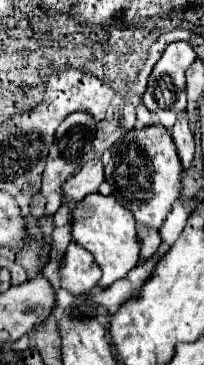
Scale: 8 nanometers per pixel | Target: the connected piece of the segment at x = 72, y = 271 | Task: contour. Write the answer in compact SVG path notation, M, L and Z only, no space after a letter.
M70 243L62 263L62 287L74 297L88 295L96 289L96 263L92 255L76 243Z

